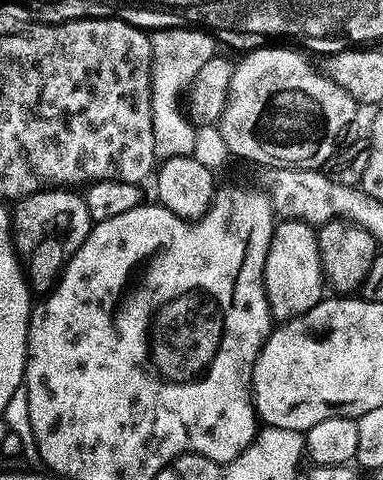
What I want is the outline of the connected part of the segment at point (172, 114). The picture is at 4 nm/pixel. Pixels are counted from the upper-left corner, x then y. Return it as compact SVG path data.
M197 26L161 28L150 35L153 50L153 82L151 84L151 130L155 134L155 154L158 161L175 156L191 156L198 150L197 132L193 121L183 107L195 74L218 51L214 33Z

